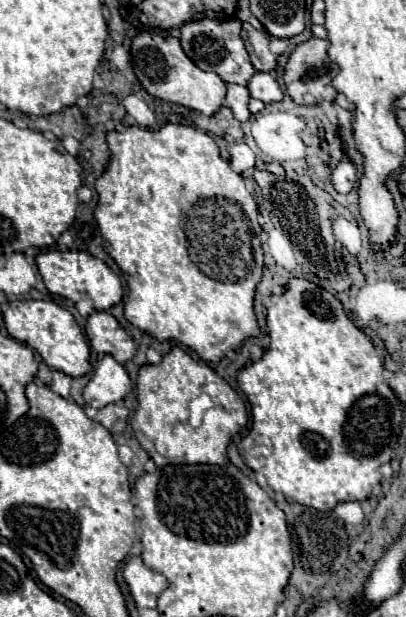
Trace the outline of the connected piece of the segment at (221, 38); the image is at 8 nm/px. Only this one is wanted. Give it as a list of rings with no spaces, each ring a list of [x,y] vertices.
[[[198,20],[198,22],[188,22],[184,28],[180,28],[182,36],[182,48],[186,56],[200,68],[208,72],[216,72],[224,82],[236,82],[236,84],[246,84],[252,78],[254,66],[250,62],[250,56],[244,48],[242,36],[240,36],[240,20]]]

